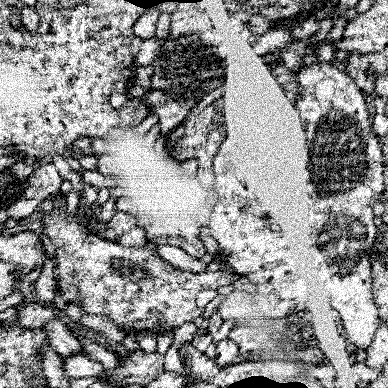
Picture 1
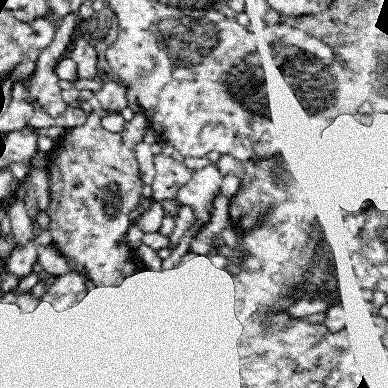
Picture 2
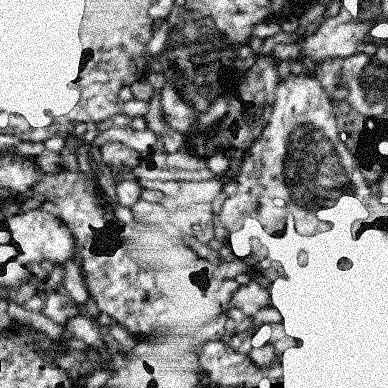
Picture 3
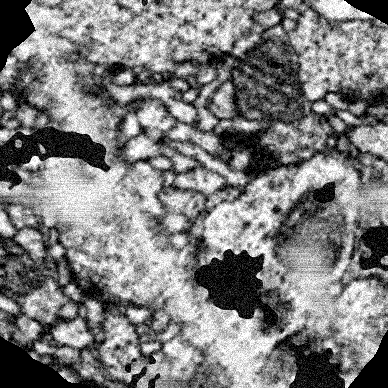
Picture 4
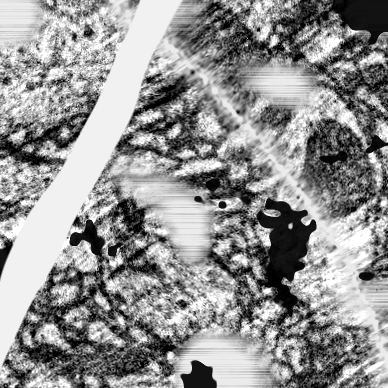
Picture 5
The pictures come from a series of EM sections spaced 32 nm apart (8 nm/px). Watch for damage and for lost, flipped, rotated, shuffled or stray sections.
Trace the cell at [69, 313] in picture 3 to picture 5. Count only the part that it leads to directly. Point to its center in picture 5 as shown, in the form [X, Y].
[76, 317]

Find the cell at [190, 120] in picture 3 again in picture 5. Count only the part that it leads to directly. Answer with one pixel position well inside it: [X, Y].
[206, 127]

